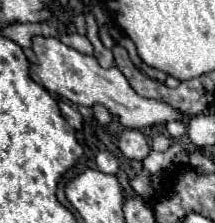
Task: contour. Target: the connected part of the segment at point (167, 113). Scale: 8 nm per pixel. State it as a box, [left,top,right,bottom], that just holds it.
[31,36,181,128]

